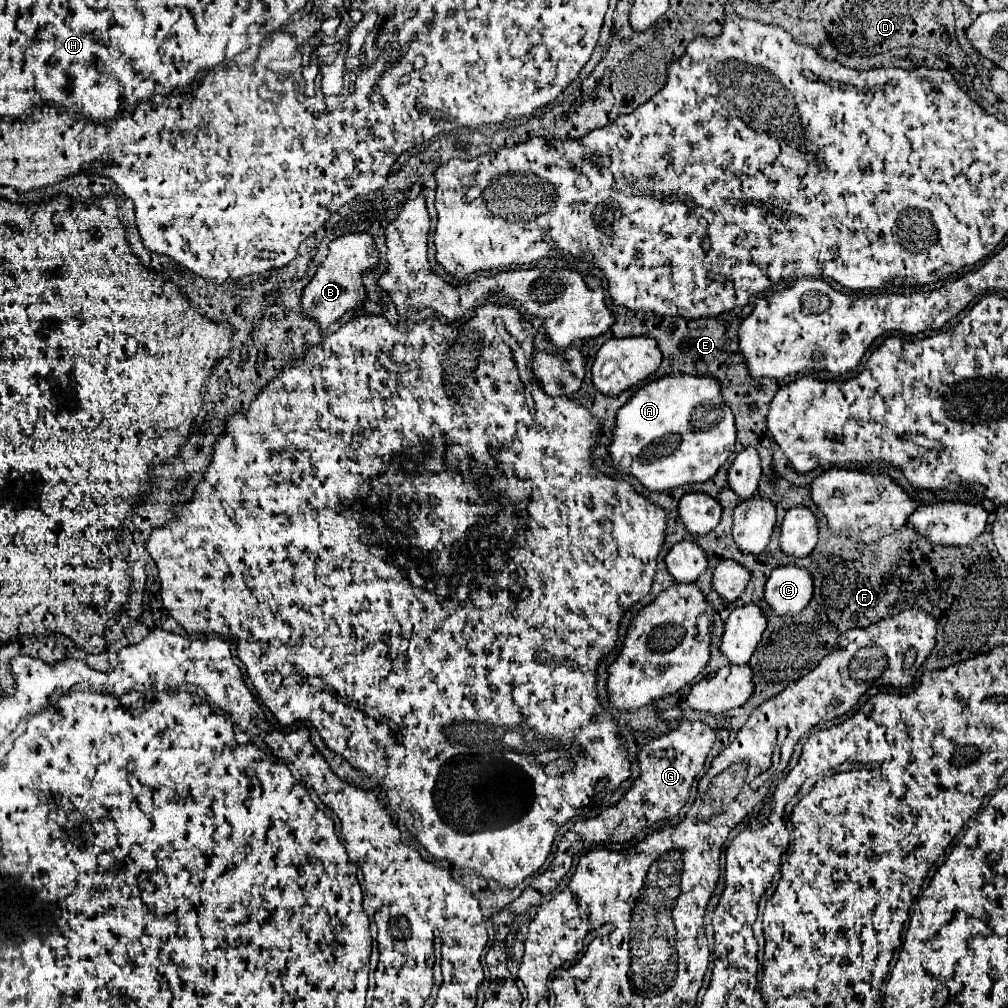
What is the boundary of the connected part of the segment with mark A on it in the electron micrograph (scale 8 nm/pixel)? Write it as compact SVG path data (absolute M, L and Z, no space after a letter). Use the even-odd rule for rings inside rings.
M669 374L659 380L645 384L633 394L633 398L617 412L617 426L613 432L613 442L609 454L613 466L637 478L647 490L671 490L677 486L711 480L717 470L733 454L735 446L735 416L727 404L723 404L721 382L711 376L691 376L691 374Z

